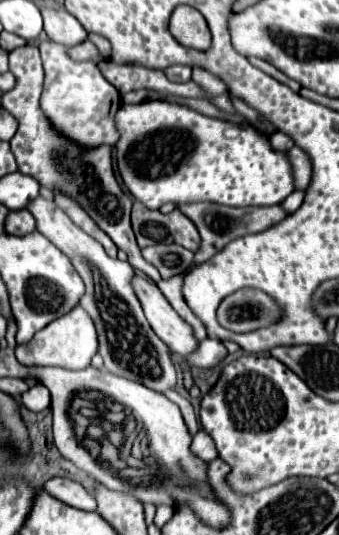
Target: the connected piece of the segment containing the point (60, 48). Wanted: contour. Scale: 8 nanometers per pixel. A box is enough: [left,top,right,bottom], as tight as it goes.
[40,41,120,147]

